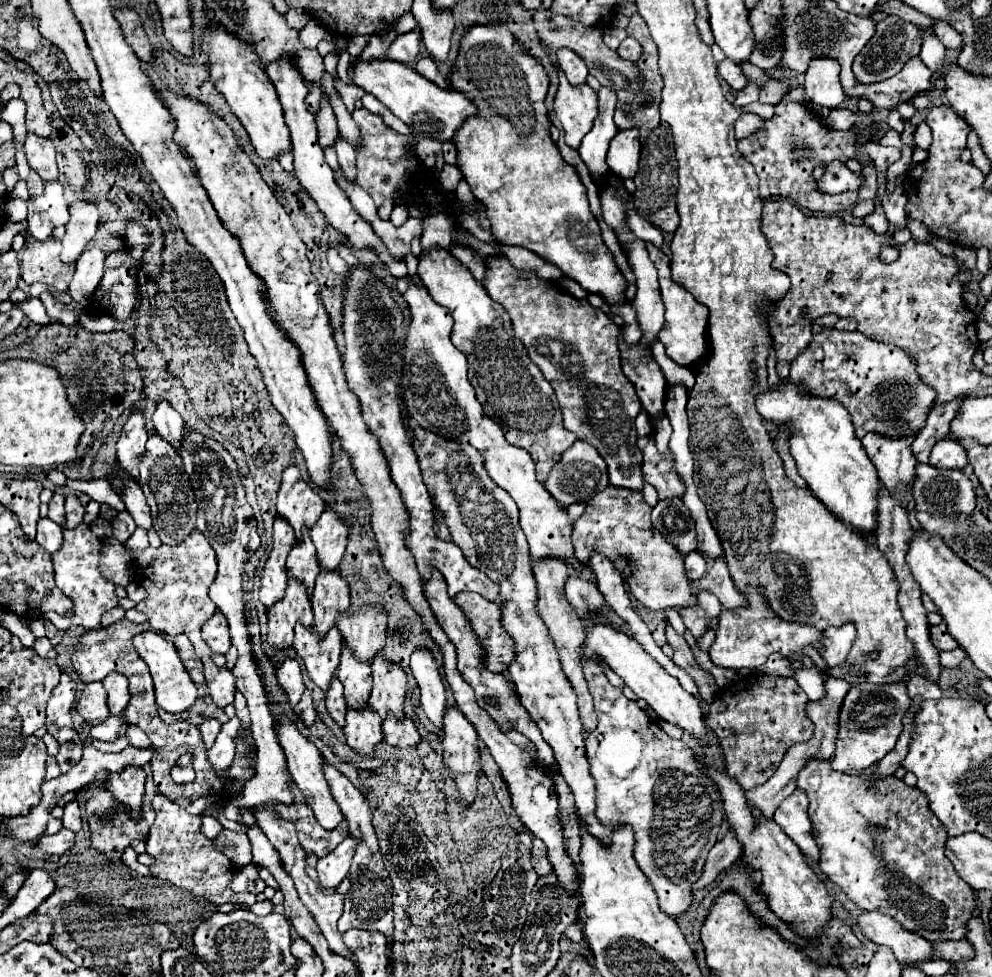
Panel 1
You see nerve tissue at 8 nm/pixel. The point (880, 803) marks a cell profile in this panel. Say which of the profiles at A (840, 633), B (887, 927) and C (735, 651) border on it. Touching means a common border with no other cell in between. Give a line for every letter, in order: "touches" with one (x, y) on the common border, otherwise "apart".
A: apart
B: touches (900, 924)
C: apart

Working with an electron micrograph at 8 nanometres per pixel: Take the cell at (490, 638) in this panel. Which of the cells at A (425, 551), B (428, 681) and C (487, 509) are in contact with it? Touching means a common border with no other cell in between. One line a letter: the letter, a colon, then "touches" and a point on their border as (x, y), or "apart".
A: touches (479, 595)
B: apart
C: touches (510, 636)

